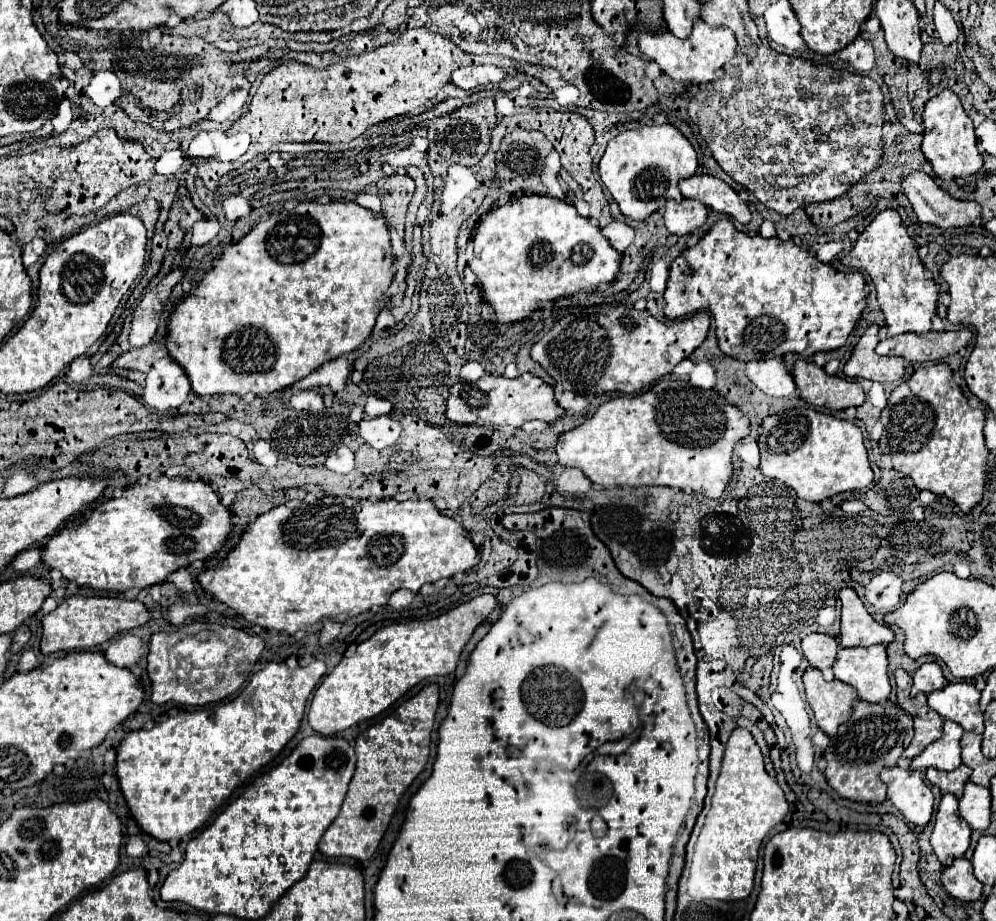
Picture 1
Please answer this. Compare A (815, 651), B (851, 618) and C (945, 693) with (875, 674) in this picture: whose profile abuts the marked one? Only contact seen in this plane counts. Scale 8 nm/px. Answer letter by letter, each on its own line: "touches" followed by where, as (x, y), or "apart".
A: touches (833, 663)
B: touches (865, 646)
C: apart

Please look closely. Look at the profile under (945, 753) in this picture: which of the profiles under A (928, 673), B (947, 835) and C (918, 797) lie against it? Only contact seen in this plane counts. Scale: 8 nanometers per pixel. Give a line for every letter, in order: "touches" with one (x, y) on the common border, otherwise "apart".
A: apart
B: apart
C: touches (915, 769)

